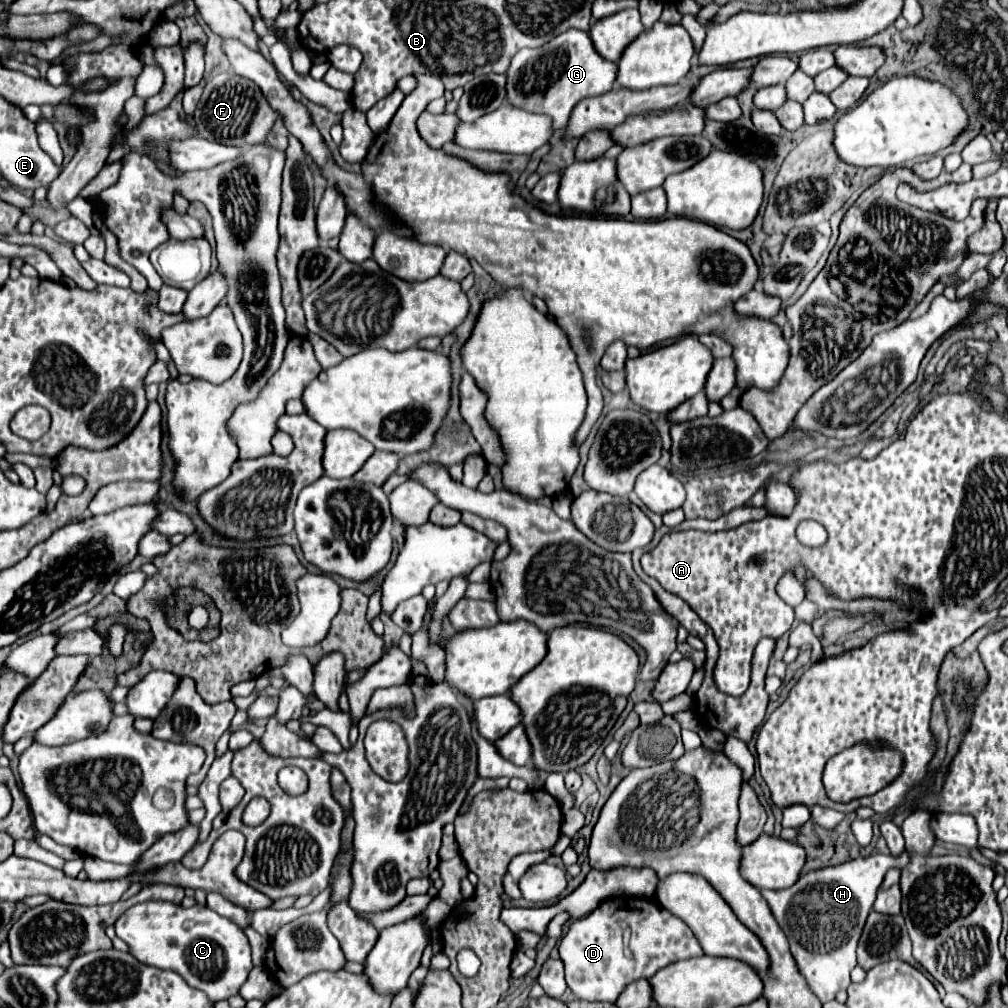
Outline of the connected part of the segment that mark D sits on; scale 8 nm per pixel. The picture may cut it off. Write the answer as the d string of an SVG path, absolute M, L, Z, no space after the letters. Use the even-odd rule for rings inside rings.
M632 895L602 901L590 915L574 921L560 941L560 959L566 967L566 983L578 999L588 1001L614 1003L632 981L640 977L650 979L670 963L700 955L704 955L702 947L682 919L676 919L658 907L654 899Z

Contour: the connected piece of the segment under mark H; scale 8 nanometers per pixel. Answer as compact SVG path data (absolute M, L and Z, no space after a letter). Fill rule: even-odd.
M872 853L868 857L858 857L852 863L842 863L840 867L810 871L788 889L762 891L774 919L790 941L790 951L800 973L806 977L810 989L822 1003L832 1001L840 989L850 985L850 971L856 965L856 943L866 917L872 911L876 891L890 867L904 869L906 863L908 853L902 853L896 859Z

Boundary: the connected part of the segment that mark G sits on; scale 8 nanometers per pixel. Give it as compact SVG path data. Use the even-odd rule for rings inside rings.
M568 29L540 49L524 49L514 55L508 69L506 99L520 109L550 115L554 121L554 129L562 129L568 125L570 113L578 101L604 95L612 89L616 73L618 65L606 61L596 53L592 39L586 31Z

